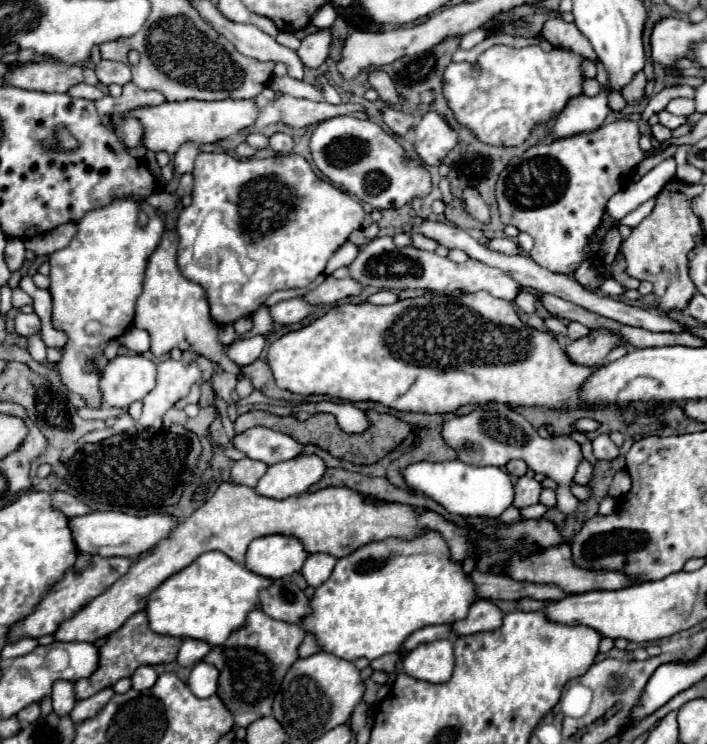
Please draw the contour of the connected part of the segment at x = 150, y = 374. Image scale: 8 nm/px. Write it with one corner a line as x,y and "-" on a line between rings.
116,356
100,370
100,390
108,406
128,408
156,386
156,364
144,356

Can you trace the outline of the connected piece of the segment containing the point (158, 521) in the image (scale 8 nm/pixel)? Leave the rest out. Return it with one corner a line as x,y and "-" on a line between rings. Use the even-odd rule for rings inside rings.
92,512
88,516
70,518
70,530
80,552
98,554
98,556
140,556
152,550
158,542
168,538
168,534
178,526
178,518
172,514
148,514
132,516
124,512

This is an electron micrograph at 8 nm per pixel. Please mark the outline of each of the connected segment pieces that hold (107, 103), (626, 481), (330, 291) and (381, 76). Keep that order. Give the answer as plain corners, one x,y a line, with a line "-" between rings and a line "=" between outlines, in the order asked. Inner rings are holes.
130,82
130,84
124,86
124,92
122,92
120,98
104,96
104,98
96,100
96,110
98,110
100,116
104,116
104,114
126,114
126,112
136,110
136,108
158,106
158,104
164,104
164,102
166,102
166,98
160,92
140,90
=
620,470
620,472
614,476
612,484
610,484
610,496
616,498
616,500
620,500
620,498
630,490
630,484
632,484
632,480
630,480
628,472
626,472
626,470
=
326,276
326,280
318,288
310,290
304,298
312,304
336,304
344,298
358,296
362,290
364,290
364,286
350,276
342,278
342,280
336,280
334,276
=
382,70
370,72
368,74
368,86
374,88
384,102
388,102
392,106
400,104
400,96
396,96
396,88
392,84
392,78
386,72
382,72

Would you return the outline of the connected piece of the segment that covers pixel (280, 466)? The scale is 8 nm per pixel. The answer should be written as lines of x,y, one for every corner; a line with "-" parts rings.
300,454
292,460
278,462
260,478
256,492
266,498
286,500
306,492
326,472
326,464
316,454

